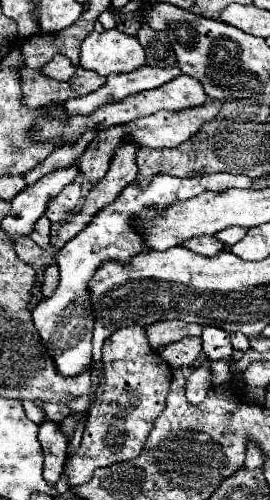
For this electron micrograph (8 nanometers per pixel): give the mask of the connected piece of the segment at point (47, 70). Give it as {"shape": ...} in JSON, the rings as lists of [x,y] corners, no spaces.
{"shape":[[[56,54],[52,58],[52,62],[44,64],[40,68],[40,72],[44,72],[48,78],[54,78],[54,80],[66,81],[74,75],[76,67],[72,64],[69,58],[64,55]]]}

